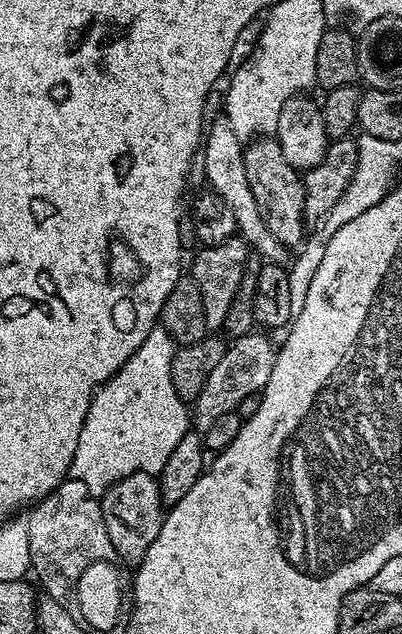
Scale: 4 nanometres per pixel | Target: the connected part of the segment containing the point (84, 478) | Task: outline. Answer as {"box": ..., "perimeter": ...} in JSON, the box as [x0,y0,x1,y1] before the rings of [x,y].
{"box":[70,327,189,494],"perimeter":[[[162,327],[151,329],[149,335],[145,335],[145,343],[137,347],[137,351],[105,385],[96,389],[81,427],[81,439],[77,439],[77,451],[73,455],[70,472],[70,476],[85,483],[91,493],[103,494],[113,483],[125,479],[125,475],[159,474],[169,460],[169,455],[173,455],[173,447],[177,447],[177,443],[181,443],[189,431],[188,406],[175,394],[173,387],[171,364],[176,348],[174,339]]]}

